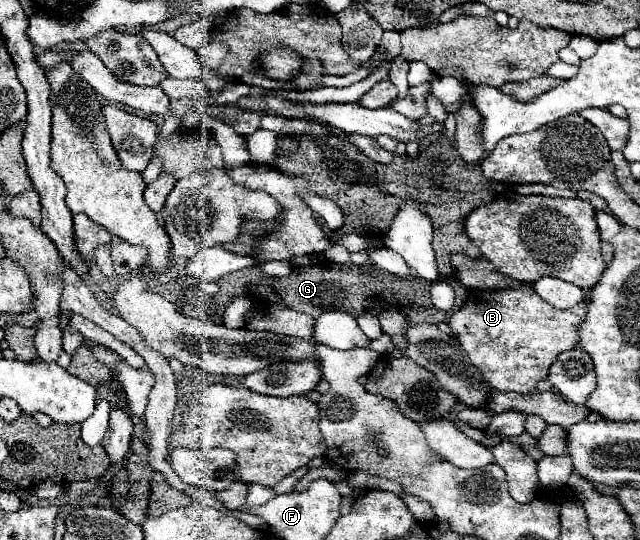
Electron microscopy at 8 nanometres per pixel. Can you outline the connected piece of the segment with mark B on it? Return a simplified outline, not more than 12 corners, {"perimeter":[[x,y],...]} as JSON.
{"perimeter":[[468,289],[448,327],[496,391],[576,347],[586,301]]}

